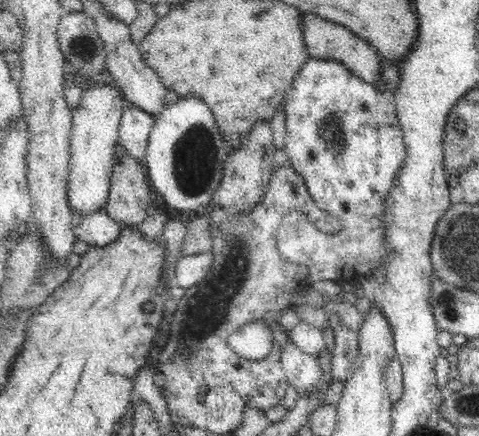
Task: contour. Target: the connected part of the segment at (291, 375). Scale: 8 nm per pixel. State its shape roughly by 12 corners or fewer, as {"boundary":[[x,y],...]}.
{"boundary":[[282,344],[280,360],[298,395],[316,393],[324,374],[315,355]]}

